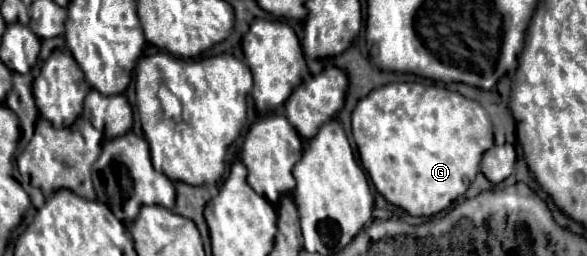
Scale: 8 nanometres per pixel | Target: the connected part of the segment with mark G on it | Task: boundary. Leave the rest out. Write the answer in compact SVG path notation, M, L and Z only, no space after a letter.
M390 83L390 85L384 85L380 89L374 89L368 97L364 97L362 101L358 101L356 109L352 111L352 137L354 137L354 143L358 147L358 153L360 153L360 161L364 165L364 169L368 171L374 187L384 195L384 199L396 207L402 207L404 211L408 211L410 215L414 217L430 217L430 215L436 215L444 209L448 209L458 197L462 197L466 193L466 189L470 187L470 183L474 181L476 173L478 173L478 165L480 165L480 159L482 155L494 145L494 135L492 135L492 123L486 115L486 111L482 109L480 103L472 101L472 99L466 99L462 97L460 93L454 93L454 91L448 91L447 88L440 85L427 85L423 83Z

